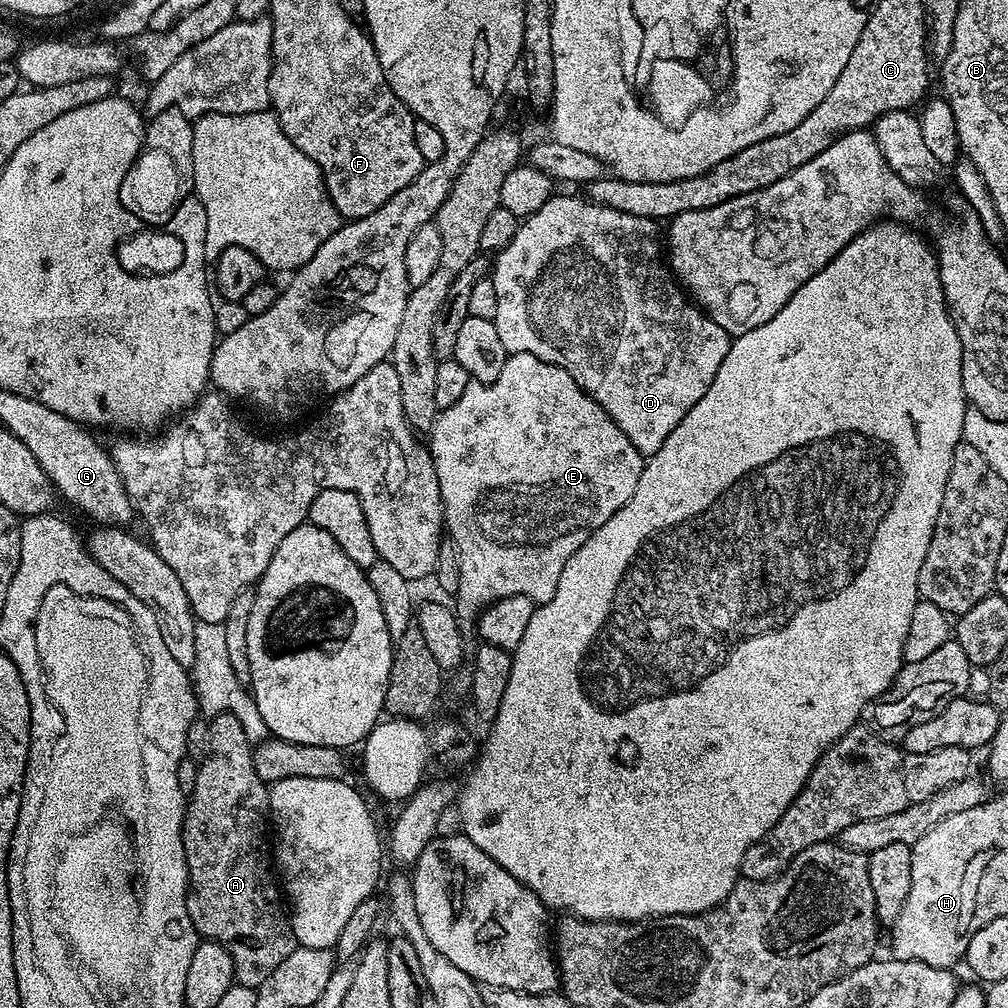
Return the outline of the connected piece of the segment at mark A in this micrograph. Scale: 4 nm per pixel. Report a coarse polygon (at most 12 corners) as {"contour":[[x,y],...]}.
{"contour":[[234,714],[186,796],[197,935],[259,988],[297,948],[269,785]]}

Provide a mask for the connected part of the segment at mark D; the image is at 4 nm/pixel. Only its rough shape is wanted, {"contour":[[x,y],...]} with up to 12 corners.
{"contour":[[553,194],[495,253],[498,338],[656,453],[730,337],[657,221]]}

